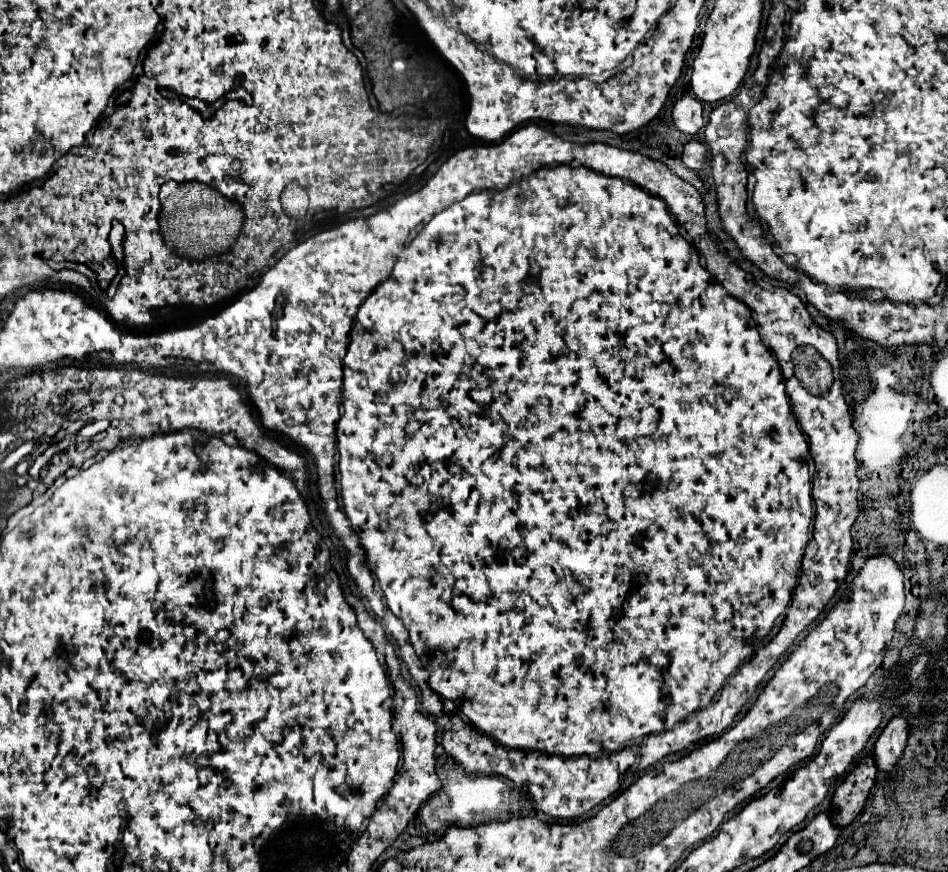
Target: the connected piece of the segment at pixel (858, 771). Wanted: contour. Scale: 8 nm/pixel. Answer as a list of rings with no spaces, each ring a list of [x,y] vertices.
[[[866,756],[866,760],[848,774],[844,784],[836,790],[836,794],[832,798],[830,818],[832,818],[834,826],[844,828],[860,814],[860,810],[868,798],[868,792],[874,786],[876,772],[878,770],[874,766],[872,756]]]

